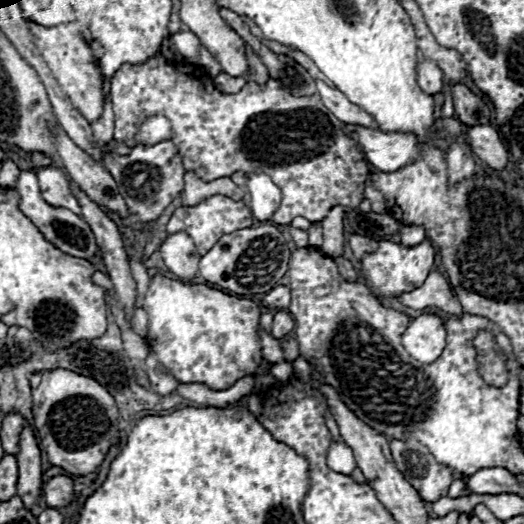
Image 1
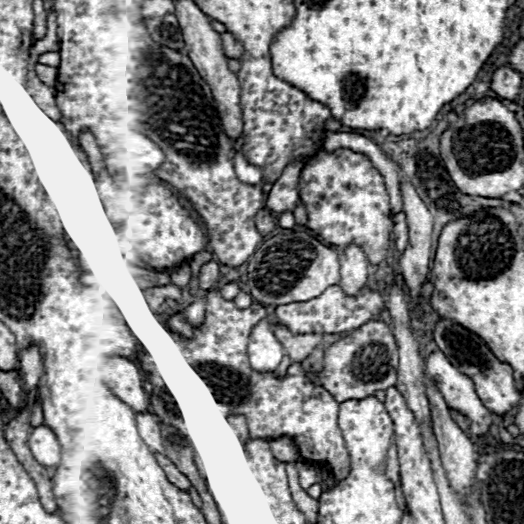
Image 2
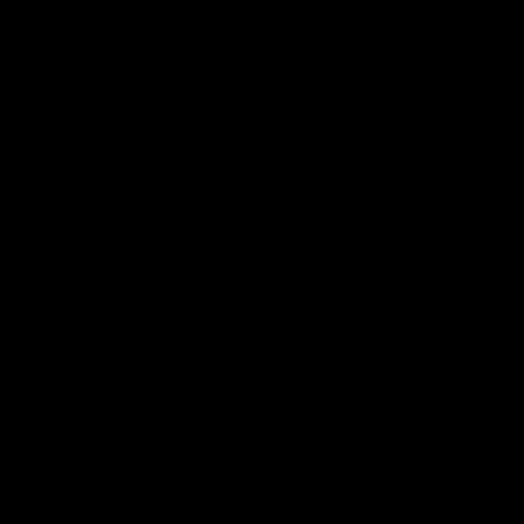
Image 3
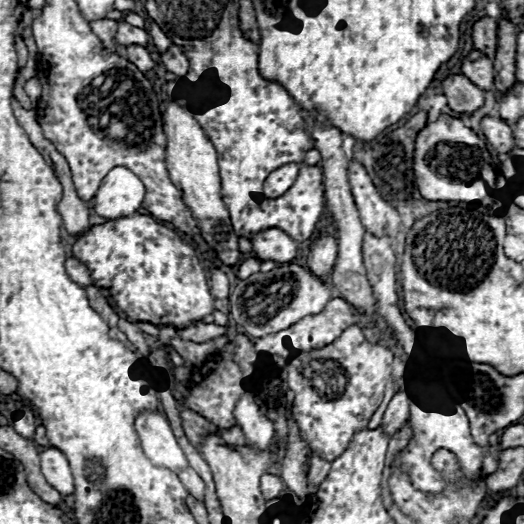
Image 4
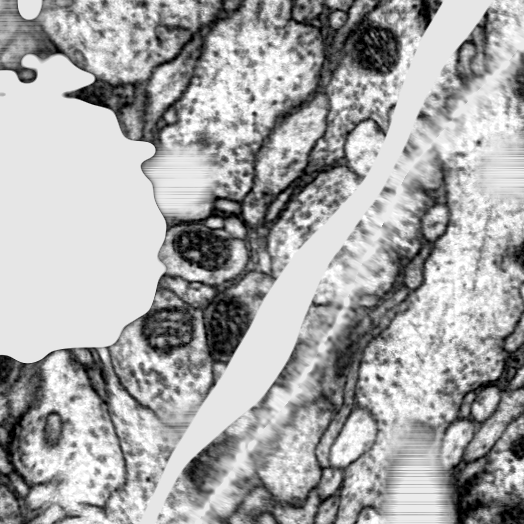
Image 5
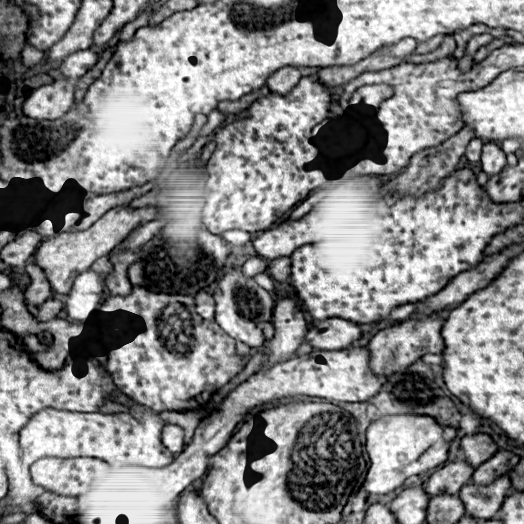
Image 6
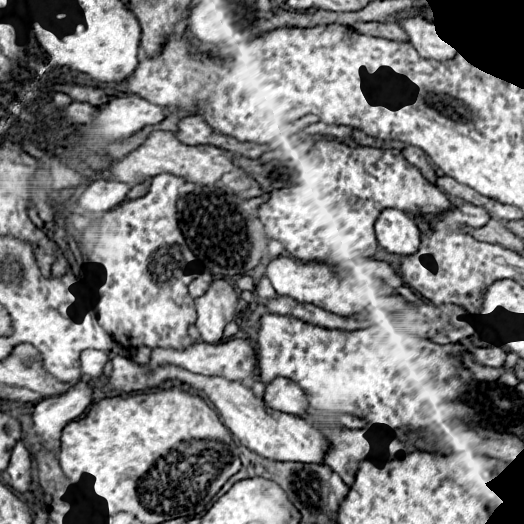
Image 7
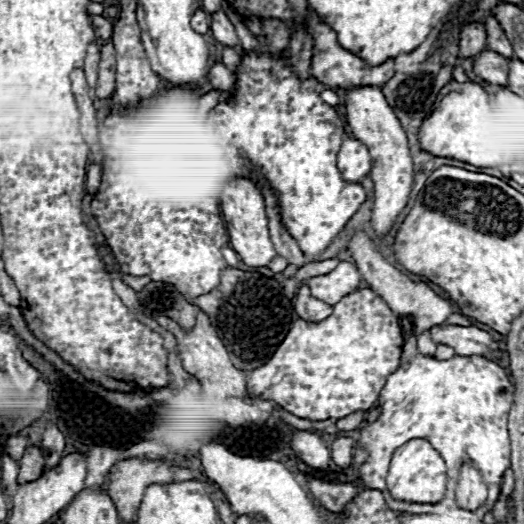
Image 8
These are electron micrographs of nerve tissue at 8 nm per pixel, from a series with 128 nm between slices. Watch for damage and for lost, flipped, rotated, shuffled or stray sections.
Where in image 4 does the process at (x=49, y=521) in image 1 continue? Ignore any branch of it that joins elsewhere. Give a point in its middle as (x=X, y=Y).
(x=478, y=67)

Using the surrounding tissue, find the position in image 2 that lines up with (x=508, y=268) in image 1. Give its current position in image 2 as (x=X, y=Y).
(x=6, y=235)

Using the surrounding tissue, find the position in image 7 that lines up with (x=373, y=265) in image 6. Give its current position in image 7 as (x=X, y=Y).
(x=351, y=363)

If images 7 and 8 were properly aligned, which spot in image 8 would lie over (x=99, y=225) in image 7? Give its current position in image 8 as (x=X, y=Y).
(x=324, y=424)

